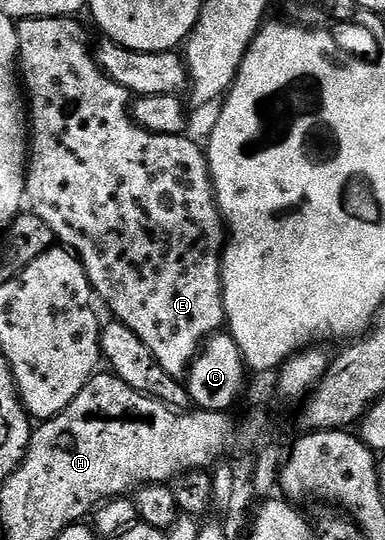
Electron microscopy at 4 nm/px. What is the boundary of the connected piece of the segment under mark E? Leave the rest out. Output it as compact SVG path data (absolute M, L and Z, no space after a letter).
M38 16L18 21L17 24L17 72L29 101L29 159L25 204L30 215L41 218L41 222L49 226L60 245L66 246L79 257L91 283L92 293L107 303L108 310L115 315L112 317L118 323L129 326L129 330L133 330L133 334L137 334L137 338L141 338L141 342L149 346L153 358L161 362L167 373L183 378L198 356L199 349L227 323L223 301L223 249L228 233L225 231L223 215L219 212L219 204L215 201L215 187L207 165L207 154L200 145L198 148L190 140L190 135L153 134L136 124L131 117L131 93L125 90L125 86L117 86L117 82L113 82L113 78L109 78L101 70L101 66L95 61L92 45L87 45L87 32L77 21L78 19L70 16Z

